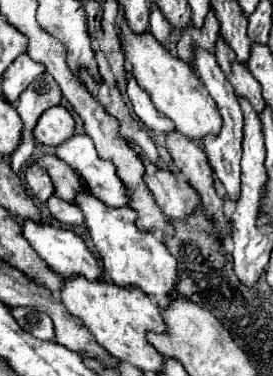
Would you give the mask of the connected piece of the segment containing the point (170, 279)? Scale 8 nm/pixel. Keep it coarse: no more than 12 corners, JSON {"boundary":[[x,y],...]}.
{"boundary":[[80,178],[84,212],[106,280],[138,286],[160,308],[176,296],[176,258],[104,206]]}

